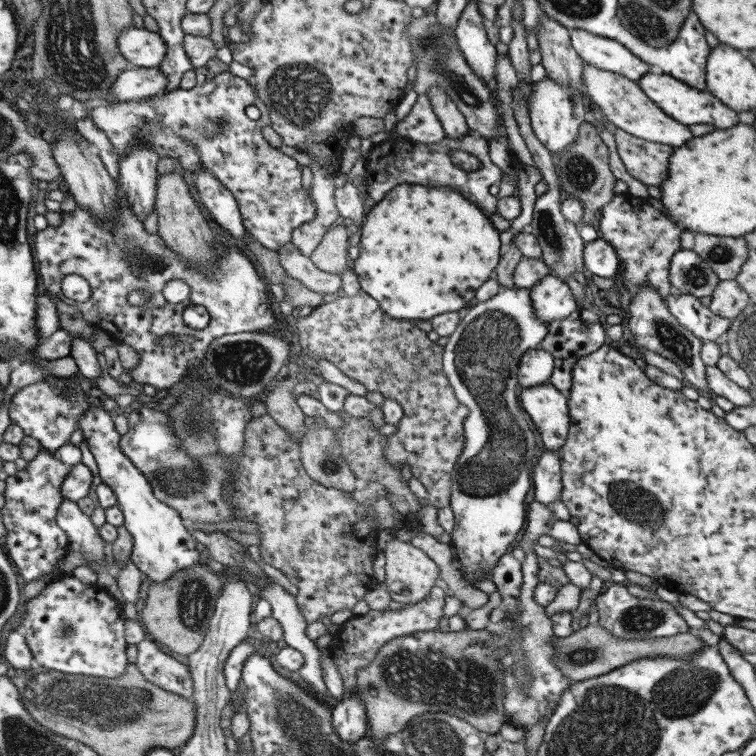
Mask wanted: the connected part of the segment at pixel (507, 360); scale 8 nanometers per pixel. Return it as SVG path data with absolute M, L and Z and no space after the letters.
M506 286L501 287L500 291L491 298L484 300L483 302L473 302L469 311L459 319L455 330L447 337L447 343L442 346L444 351L442 352L442 371L447 377L449 386L453 389L455 398L462 406L465 406L469 410L469 415L465 417L463 421L463 449L461 449L461 455L457 457L457 461L452 467L451 473L451 488L450 488L450 499L448 506L452 510L453 518L453 530L450 532L450 549L451 552L457 555L457 570L462 575L462 578L466 580L479 579L484 574L490 574L492 568L496 566L496 562L499 558L509 552L511 547L515 544L515 538L519 534L519 530L523 528L524 522L526 521L525 512L525 494L529 490L529 475L533 472L533 466L537 464L537 459L541 456L542 448L538 442L538 436L534 428L533 423L529 419L529 416L520 408L517 400L518 384L516 382L516 370L518 367L518 360L520 356L527 349L535 349L541 342L541 339L547 332L547 322L541 322L534 317L533 307L531 306L529 288L517 288L512 286L507 288Z

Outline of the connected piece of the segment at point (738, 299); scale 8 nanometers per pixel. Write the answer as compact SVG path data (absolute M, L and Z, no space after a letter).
M735 279L719 281L710 297L708 309L713 314L730 320L751 303L747 293L735 282Z

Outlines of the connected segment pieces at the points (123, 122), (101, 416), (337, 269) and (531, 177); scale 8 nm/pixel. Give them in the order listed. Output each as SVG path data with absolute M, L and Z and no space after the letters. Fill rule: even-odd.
M205 67L197 68L193 70L193 72L195 74L196 83L189 90L178 87L177 89L170 90L169 92L163 91L163 93L159 93L147 100L142 100L141 102L128 100L127 102L106 103L92 108L88 115L97 125L97 128L108 136L110 143L113 145L113 150L118 154L118 162L121 157L124 157L124 154L129 150L131 145L134 145L135 143L149 143L159 157L169 155L172 159L175 158L175 160L179 160L182 163L183 168L191 171L191 176L193 176L194 172L201 167L207 169L212 174L212 177L215 177L233 195L240 213L244 230L253 236L253 238L255 238L255 240L265 248L276 251L282 244L290 242L290 234L293 229L296 229L304 222L311 220L315 215L315 205L313 205L313 201L311 201L310 196L306 193L306 189L301 186L300 172L302 165L300 165L294 158L281 153L277 148L271 147L261 136L261 128L267 125L270 126L270 120L266 109L267 106L256 98L250 82L237 78L237 76L233 76L229 71L222 72L216 76L211 76L211 78L207 78L207 70ZM247 106L255 106L255 108L258 108L259 117L256 120L251 120L245 115L244 110Z
M88 406L83 412L83 416L77 420L77 428L83 435L83 441L89 448L89 452L97 464L97 476L101 483L105 484L116 496L116 507L122 512L123 528L129 532L133 547L131 548L130 562L133 563L142 573L150 578L153 583L160 583L172 574L178 573L178 570L202 563L202 550L200 546L192 539L189 532L185 530L185 522L179 516L176 510L159 502L152 492L151 486L147 480L137 471L137 468L131 463L119 450L119 434L115 431L112 417L97 406Z
M335 227L319 241L317 248L308 256L310 261L323 272L341 274L347 270L347 227Z
M524 165L523 168L519 170L516 187L521 209L519 216L511 221L509 228L499 233L499 241L501 242L501 244L499 244L499 256L507 252L513 236L531 222L533 206L536 200L534 185L540 179L542 179L542 176L539 170L534 169L532 166Z

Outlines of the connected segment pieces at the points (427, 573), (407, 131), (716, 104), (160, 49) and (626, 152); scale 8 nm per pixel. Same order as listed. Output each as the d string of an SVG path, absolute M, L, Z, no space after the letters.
M392 538L384 549L378 549L378 552L381 552L385 558L385 579L382 587L389 593L391 600L402 605L419 602L429 594L431 587L438 583L437 565L409 542L400 542Z
M425 94L416 96L409 114L402 120L397 120L390 131L423 144L434 143L444 137L443 128L431 108L429 97Z
M651 71L641 76L639 80L636 80L636 83L643 91L643 94L645 94L655 106L658 106L663 114L670 116L673 120L685 126L705 123L714 126L714 128L731 128L738 122L737 113L727 108L724 104L721 104L721 102L719 102L715 96L709 94L709 91L705 88L704 90L691 88L688 84L658 71Z
M131 26L121 30L116 47L129 67L154 68L165 58L166 46L161 37L155 31L143 27Z
M615 127L616 152L627 174L645 186L659 186L667 174L668 158L674 147L649 142Z

